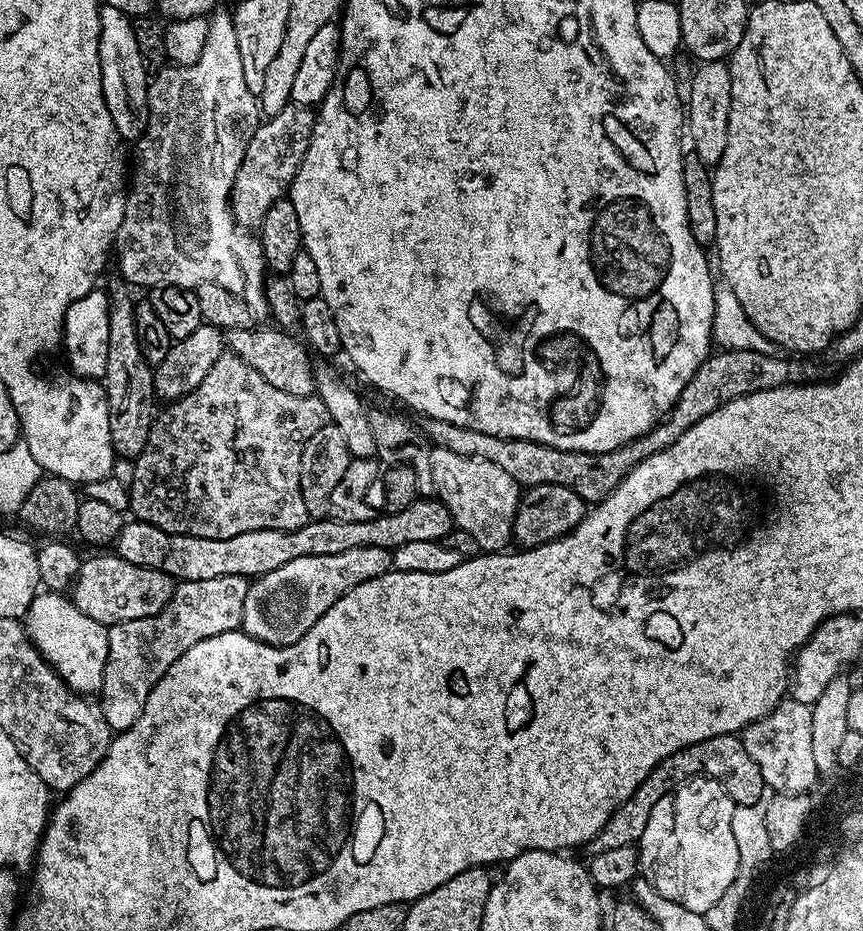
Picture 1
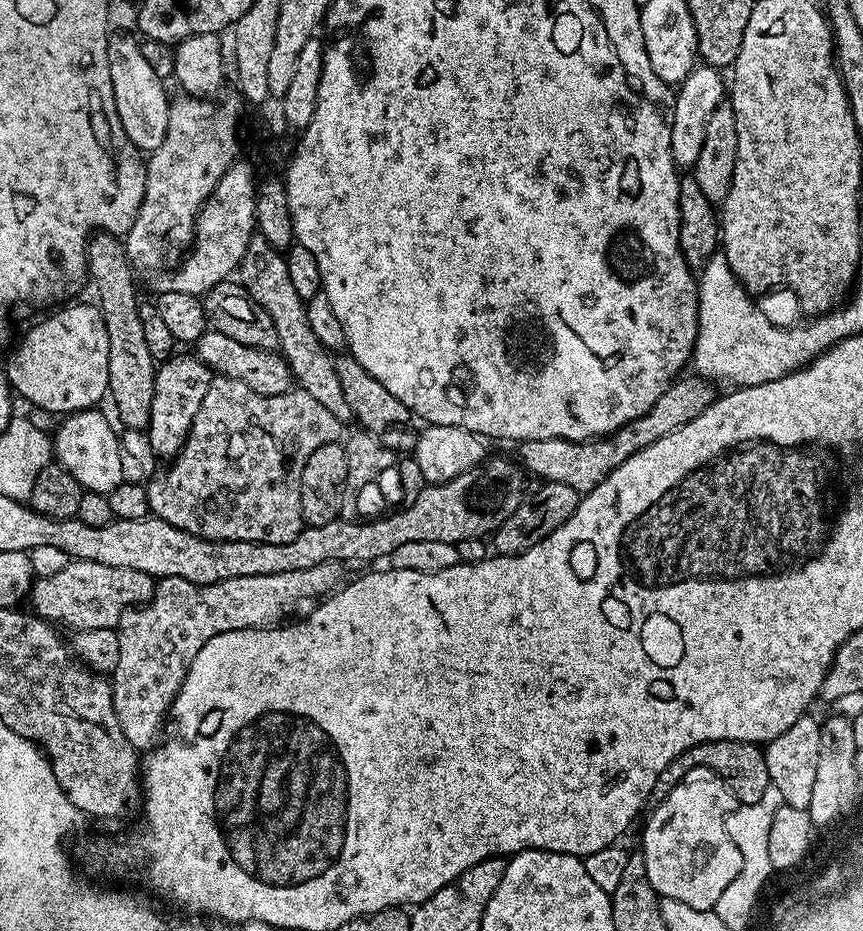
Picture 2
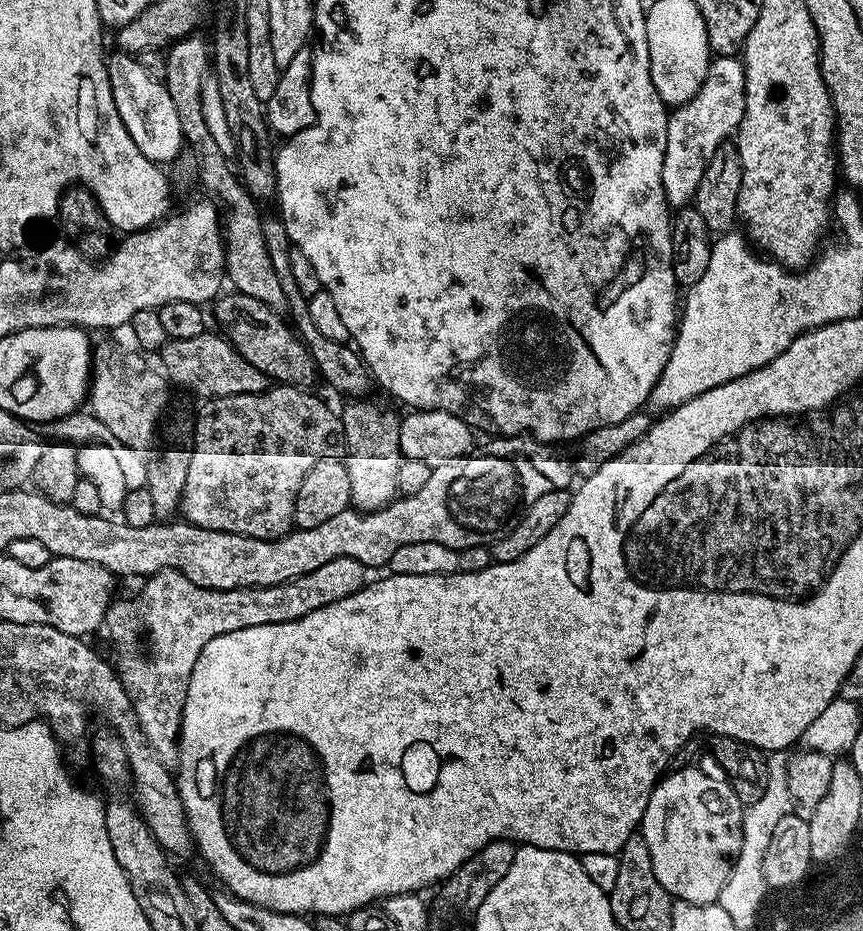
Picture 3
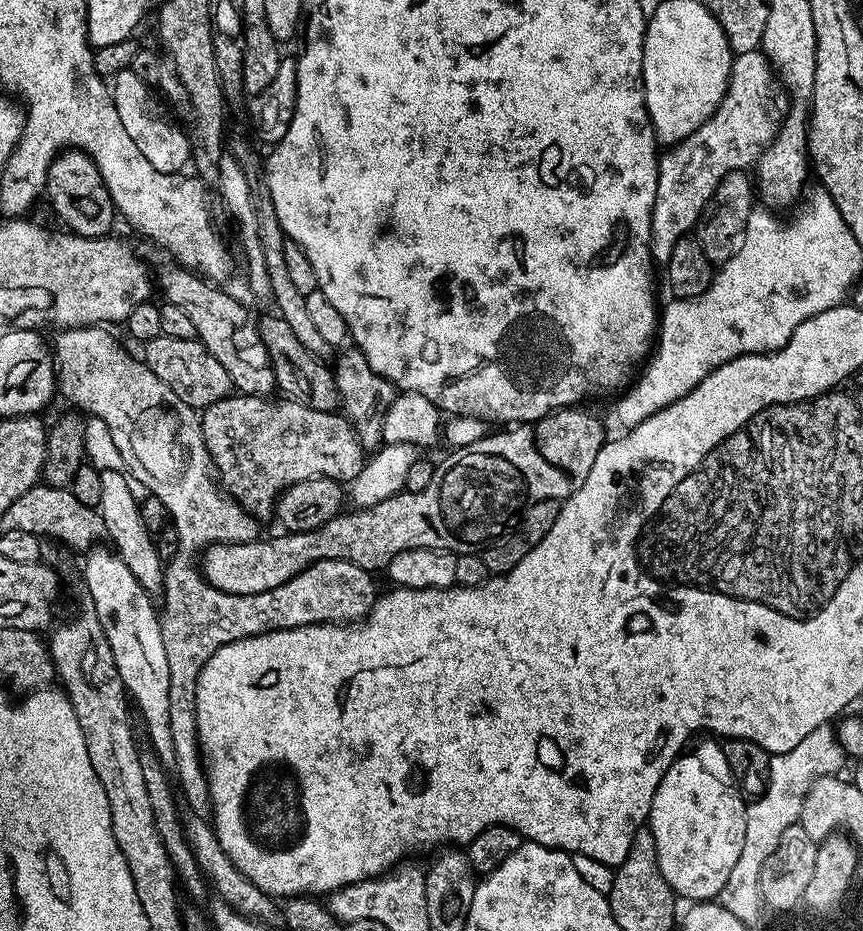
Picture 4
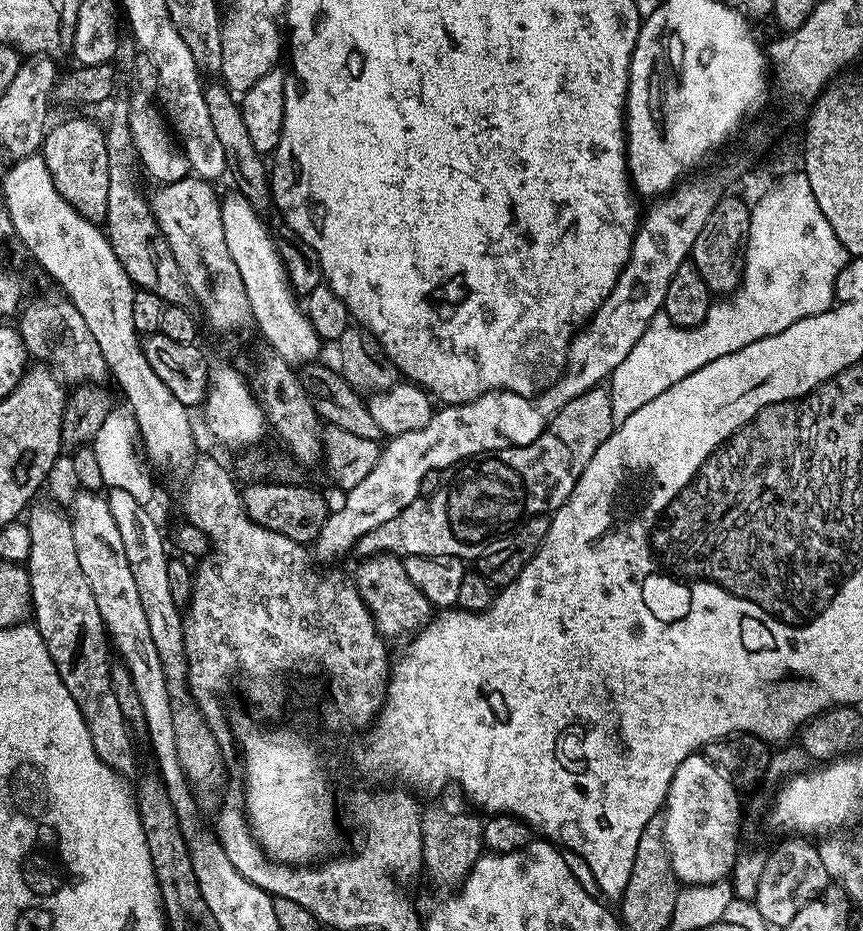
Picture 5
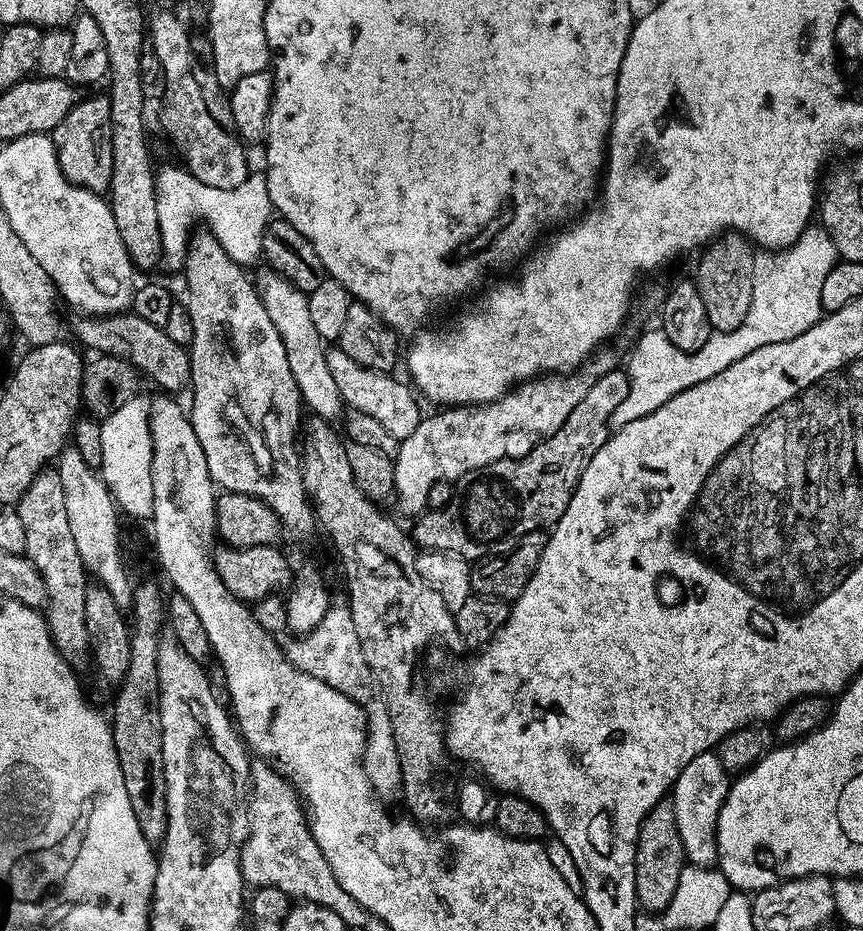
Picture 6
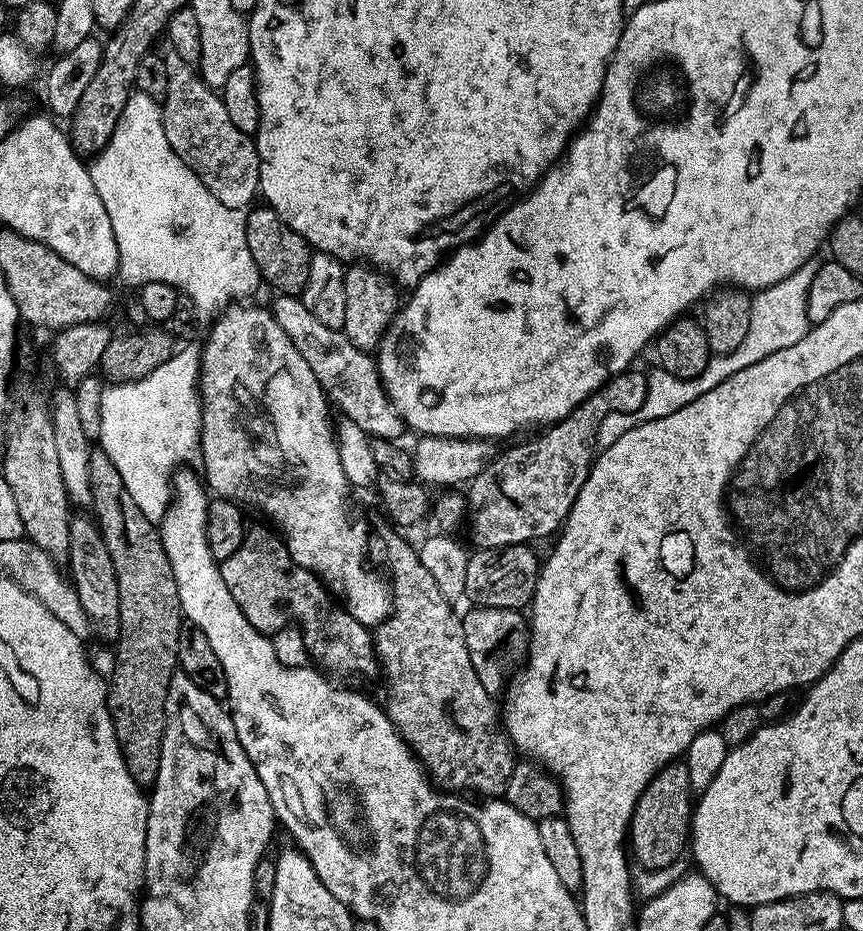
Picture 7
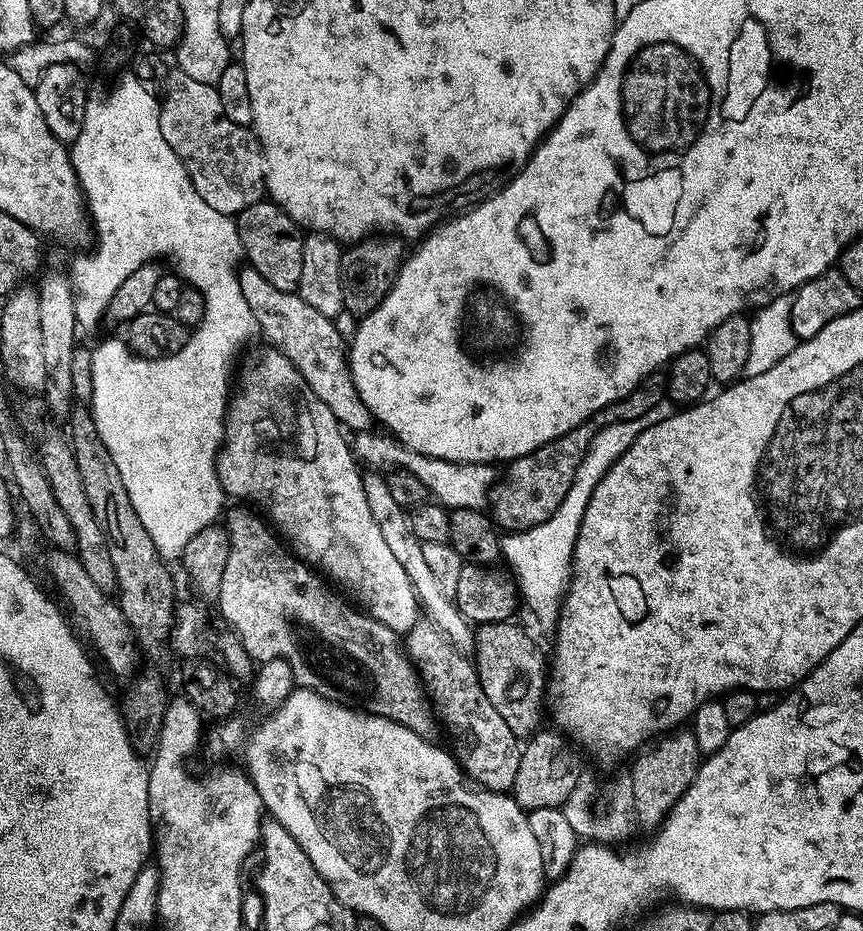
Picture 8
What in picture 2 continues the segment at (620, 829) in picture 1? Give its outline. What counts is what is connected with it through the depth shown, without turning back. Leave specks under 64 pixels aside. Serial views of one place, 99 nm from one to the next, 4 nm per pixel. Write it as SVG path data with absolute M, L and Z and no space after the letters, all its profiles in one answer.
M708 740L705 744L695 744L693 748L687 748L682 755L670 761L654 786L650 797L651 803L661 804L666 794L670 794L670 790L674 790L674 786L684 781L686 774L695 768L708 768L712 772L717 772L721 780L730 785L733 796L740 804L758 802L770 785L764 748L761 745L737 740Z

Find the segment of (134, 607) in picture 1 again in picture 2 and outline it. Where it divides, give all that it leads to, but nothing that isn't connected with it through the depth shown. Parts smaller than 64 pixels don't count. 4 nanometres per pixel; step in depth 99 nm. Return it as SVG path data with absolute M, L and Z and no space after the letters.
M69 559L68 564L58 574L50 574L50 578L39 578L33 583L30 589L30 605L31 611L39 616L41 620L47 620L53 625L60 626L64 623L66 627L72 628L76 632L85 632L86 630L102 630L103 628L116 628L120 623L120 616L123 612L127 612L129 608L143 606L152 599L157 586L157 581L151 576L142 574L142 570L126 570L122 566L102 566L102 562L86 562L85 560Z

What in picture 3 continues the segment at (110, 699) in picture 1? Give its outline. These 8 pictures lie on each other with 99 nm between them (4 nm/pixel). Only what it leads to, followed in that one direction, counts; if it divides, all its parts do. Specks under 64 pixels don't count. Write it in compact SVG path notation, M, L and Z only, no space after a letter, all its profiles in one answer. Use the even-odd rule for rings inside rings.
M334 558L334 562L326 562L326 566L318 566L318 570L286 584L219 592L190 582L190 578L186 578L181 572L164 568L143 581L144 589L137 600L113 599L108 613L104 615L103 627L108 628L113 646L120 651L120 681L122 686L126 686L126 694L134 706L134 714L138 714L138 726L142 734L146 734L146 742L150 742L154 754L158 754L162 763L171 769L179 765L180 723L186 690L190 686L190 674L194 674L194 662L198 662L198 654L202 654L202 646L206 646L210 638L218 638L218 634L226 634L230 630L246 630L246 626L281 624L302 618L310 614L310 610L318 610L330 602L338 602L363 588L366 583L364 572L366 573L366 565L354 558ZM144 631L148 631L148 640L152 643L152 656L144 653Z

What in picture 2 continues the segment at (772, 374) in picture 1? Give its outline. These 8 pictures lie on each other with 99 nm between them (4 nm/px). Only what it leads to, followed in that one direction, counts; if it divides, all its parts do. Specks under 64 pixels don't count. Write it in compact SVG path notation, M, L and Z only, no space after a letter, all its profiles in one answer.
M699 374L688 375L673 380L662 398L658 398L658 402L654 402L646 414L626 422L626 426L614 430L609 436L598 436L590 440L538 438L519 441L520 467L529 477L537 476L537 481L570 486L581 494L592 492L609 474L618 470L626 458L634 458L638 450L646 450L646 446L654 446L658 438L666 438L666 434L686 426L686 422L698 418L698 414L702 414L702 410L709 408L712 401L717 399L718 392L712 389L715 388L713 381L706 380Z

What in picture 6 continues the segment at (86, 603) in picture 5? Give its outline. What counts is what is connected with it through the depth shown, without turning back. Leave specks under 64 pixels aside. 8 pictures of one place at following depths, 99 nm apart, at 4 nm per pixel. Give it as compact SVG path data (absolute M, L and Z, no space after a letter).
M55 467L41 470L19 500L14 510L22 518L26 530L24 552L37 568L46 584L46 619L57 653L69 662L77 662L89 655L86 634L86 590L90 583L78 546L74 546L74 533L70 531L70 517L66 515L66 493L62 490L62 478Z

